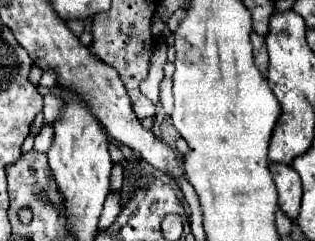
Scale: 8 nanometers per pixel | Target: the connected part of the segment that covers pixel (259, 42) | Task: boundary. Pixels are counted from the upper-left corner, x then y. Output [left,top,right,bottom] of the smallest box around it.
[251,33,269,73]

